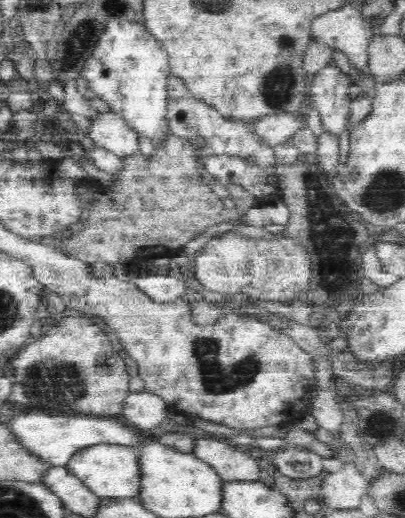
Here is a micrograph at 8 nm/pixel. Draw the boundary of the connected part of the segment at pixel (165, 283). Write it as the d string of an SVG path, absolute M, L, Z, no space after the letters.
M149 273L139 276L136 285L147 294L159 302L168 301L180 297L186 290L186 282L172 274L166 273Z

